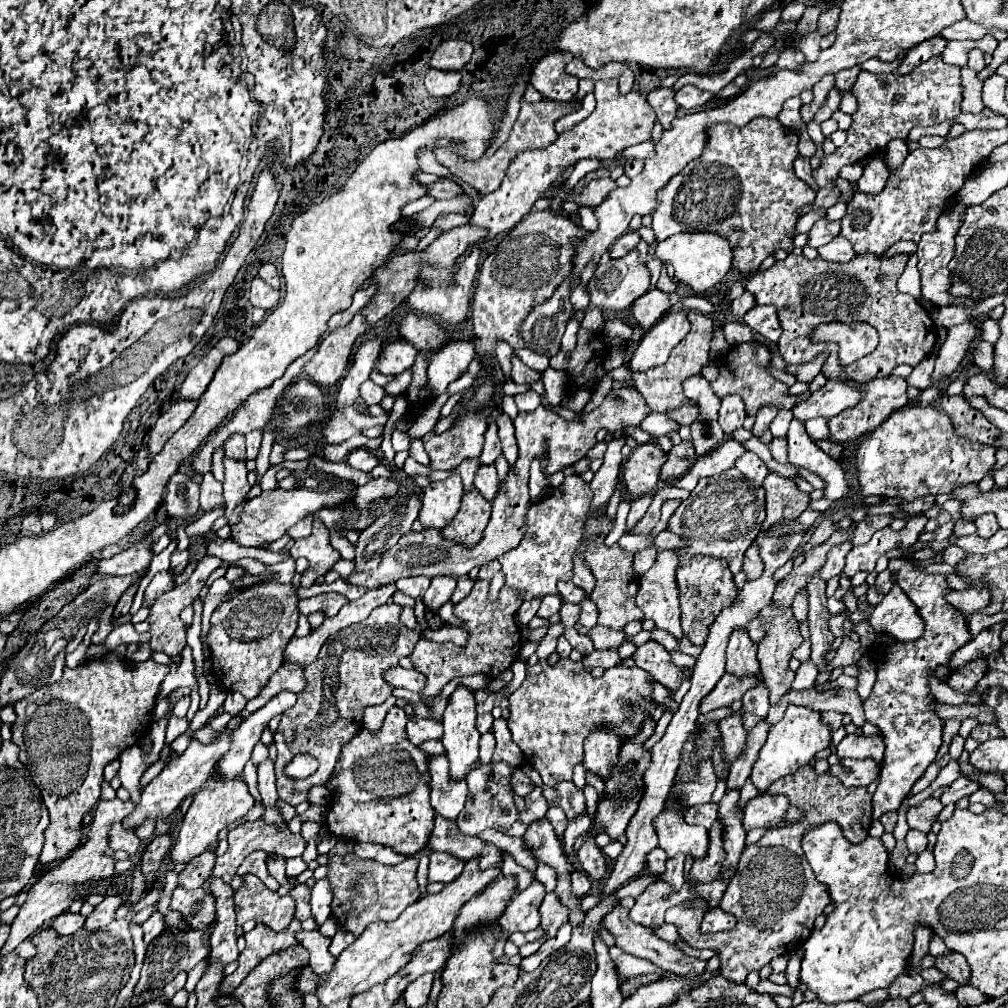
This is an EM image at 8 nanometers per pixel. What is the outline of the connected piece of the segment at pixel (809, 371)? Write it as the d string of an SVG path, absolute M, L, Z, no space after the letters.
M820 353L820 355L816 355L812 361L808 361L808 363L800 363L800 365L786 365L784 367L784 371L786 373L790 373L790 375L794 375L796 377L796 381L802 381L802 383L812 383L812 379L822 371L822 365L826 363L826 359L828 359L828 353Z

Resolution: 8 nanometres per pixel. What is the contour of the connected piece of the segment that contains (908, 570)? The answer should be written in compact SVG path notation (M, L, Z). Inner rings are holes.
M890 559L888 569L878 573L876 577L878 593L886 595L892 589L894 571L896 583L916 605L926 629L924 635L916 641L892 641L882 649L878 663L878 679L872 687L870 697L864 701L866 721L878 725L886 743L878 789L872 797L874 819L882 817L888 811L896 811L904 797L910 793L912 785L936 759L938 749L942 745L944 721L936 713L936 705L940 701L930 691L930 677L938 675L938 667L950 667L954 651L972 641L966 615L962 615L946 601L946 593L950 591L950 587L944 575L930 575L922 567L914 567L908 559Z

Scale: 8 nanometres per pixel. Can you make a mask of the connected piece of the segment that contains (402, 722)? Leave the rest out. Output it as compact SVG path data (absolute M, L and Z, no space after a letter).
M392 707L380 731L372 733L366 727L360 727L356 737L352 737L352 741L342 747L332 771L332 781L328 781L326 785L332 791L332 801L326 811L326 829L336 837L388 845L396 853L412 857L420 849L424 849L428 835L432 833L434 809L428 801L428 755L406 739L406 721L408 715L400 707Z

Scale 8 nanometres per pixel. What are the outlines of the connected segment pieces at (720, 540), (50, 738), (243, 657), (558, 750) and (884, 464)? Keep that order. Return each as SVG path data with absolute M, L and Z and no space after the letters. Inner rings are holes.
M728 469L722 475L708 477L696 485L688 499L672 513L668 521L668 531L682 535L688 543L686 549L676 549L680 555L680 565L686 565L696 555L710 555L726 559L732 573L742 569L742 559L746 549L758 537L764 523L764 487L748 481L738 469Z
M106 653L98 659L88 659L86 663L70 669L64 667L64 675L60 681L36 689L28 697L20 699L14 705L16 721L12 725L12 741L20 747L20 761L32 773L32 781L42 793L44 805L50 813L50 825L46 827L46 843L40 855L40 863L52 863L68 857L80 843L80 827L82 817L98 803L100 785L104 781L102 769L120 757L120 753L136 745L146 735L148 715L154 713L156 693L170 671L168 665L160 665L154 659L144 663L126 663L114 653Z
M274 581L258 583L246 589L236 589L210 617L208 645L212 651L212 667L218 683L226 691L238 691L246 699L254 699L270 681L270 677L282 665L282 653L298 627L298 597L292 585L280 585Z
M560 659L556 665L538 661L536 665L526 667L526 679L522 687L510 695L510 717L508 727L512 731L514 743L524 751L526 761L542 775L544 785L558 785L562 781L572 781L572 771L584 759L584 741L586 737L600 727L606 727L622 741L632 739L640 733L644 721L652 715L652 677L640 667L616 665L604 671L602 677L592 677L584 669L582 661Z
M904 407L898 413L890 415L874 433L868 435L868 439L858 447L856 451L856 467L858 467L858 481L860 491L864 497L876 495L876 497L902 497L906 501L916 501L926 495L940 495L948 493L956 481L978 483L990 467L996 463L996 449L992 445L980 445L966 437L956 435L952 429L952 419L934 409L934 407Z

